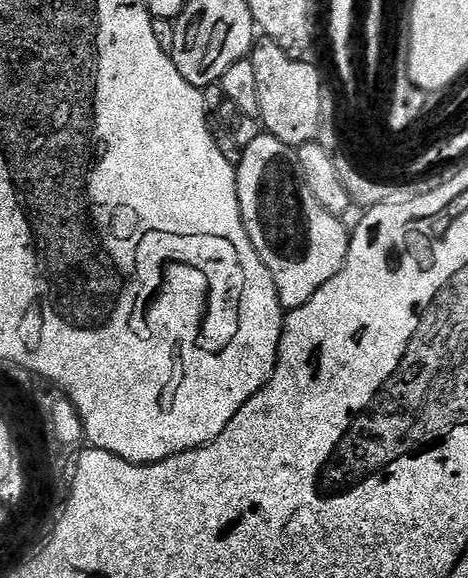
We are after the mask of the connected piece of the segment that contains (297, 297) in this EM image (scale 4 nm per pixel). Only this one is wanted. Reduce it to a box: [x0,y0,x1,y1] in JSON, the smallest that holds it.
[236,135,350,311]

